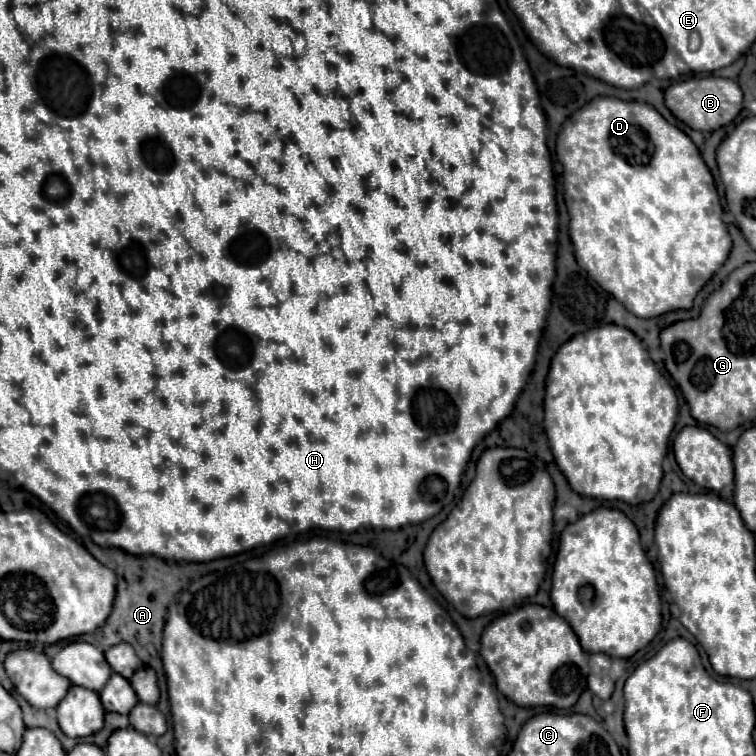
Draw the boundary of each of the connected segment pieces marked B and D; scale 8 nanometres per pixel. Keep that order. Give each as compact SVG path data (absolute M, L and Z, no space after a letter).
M695 76L683 82L677 82L665 90L667 108L683 120L693 130L713 132L725 124L729 124L743 108L743 94L735 80L715 78L715 76Z
M599 96L593 98L585 108L577 110L569 120L565 122L561 134L557 136L557 158L563 164L563 188L565 188L565 204L569 210L569 236L575 248L577 264L609 294L615 296L631 314L639 318L653 318L663 312L675 310L675 308L691 308L695 294L709 282L709 278L721 268L721 264L727 260L727 254L731 250L731 238L727 234L727 228L721 220L721 206L719 196L715 190L715 180L703 162L697 146L691 142L691 138L679 130L677 126L669 124L651 104L641 102L625 102L611 96Z

